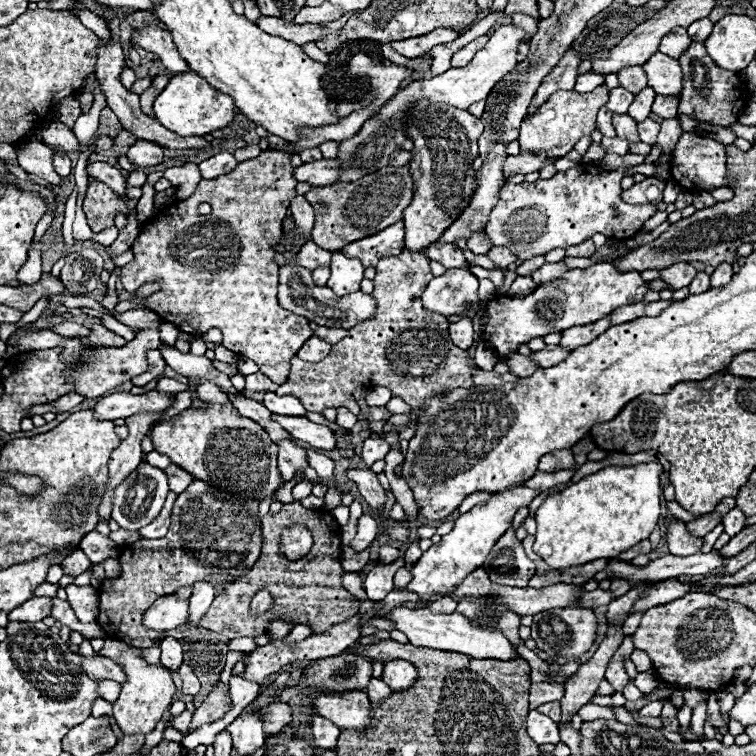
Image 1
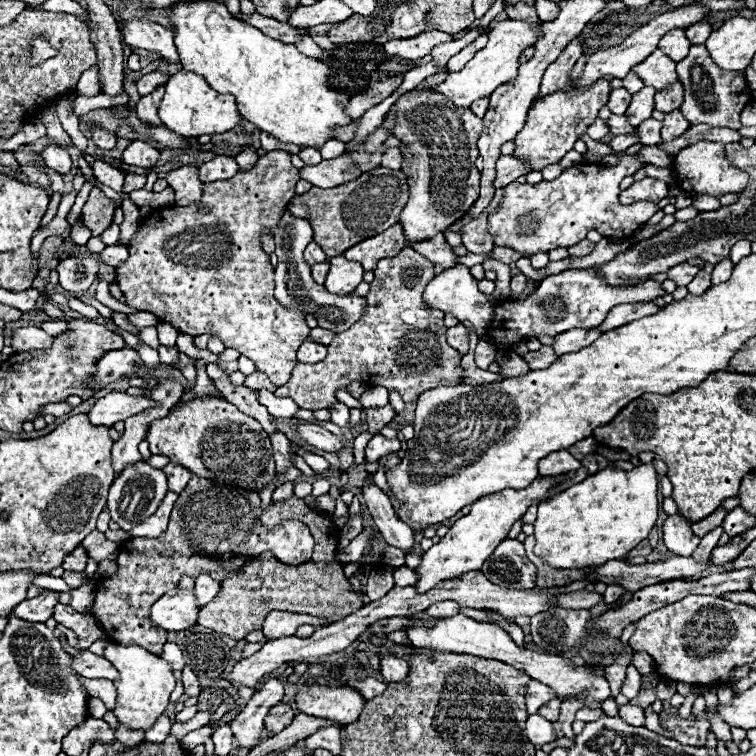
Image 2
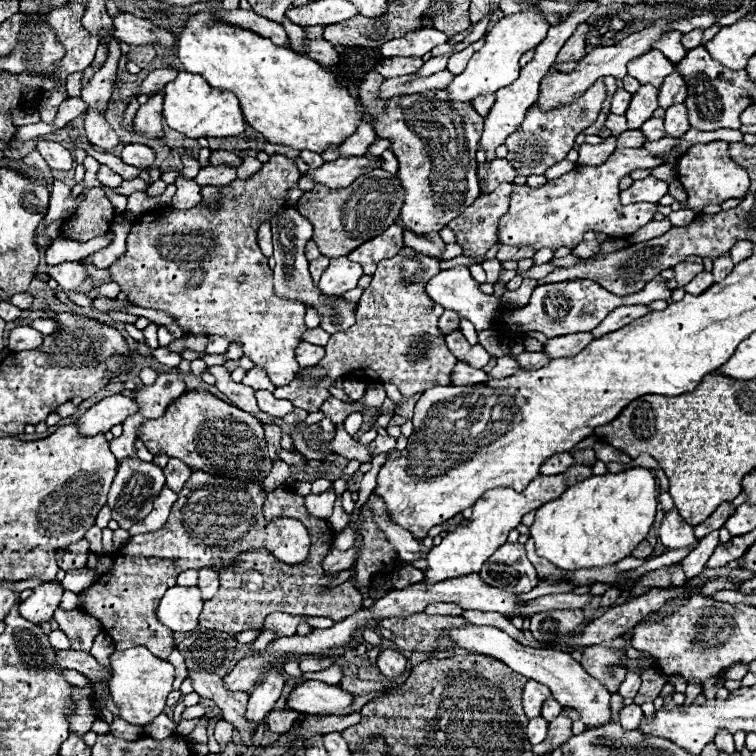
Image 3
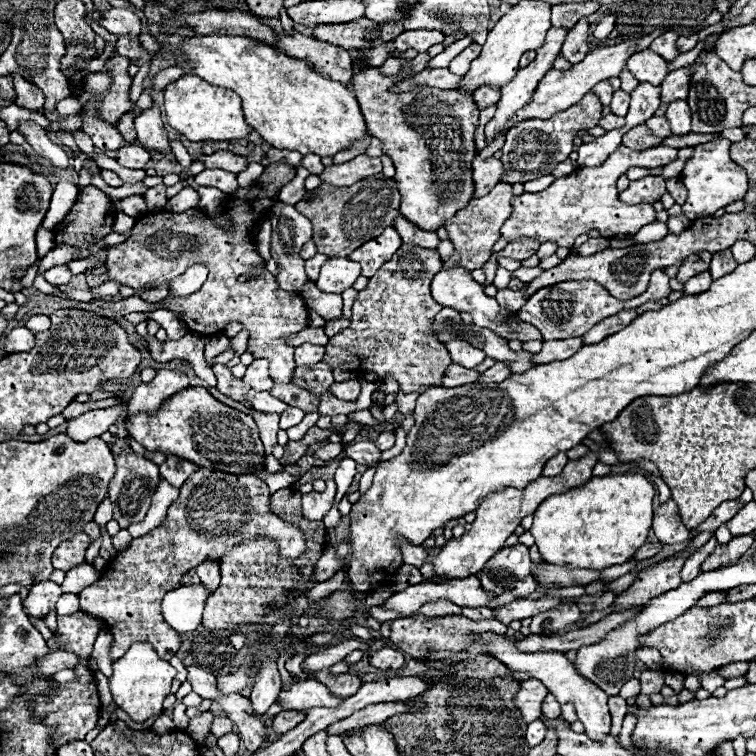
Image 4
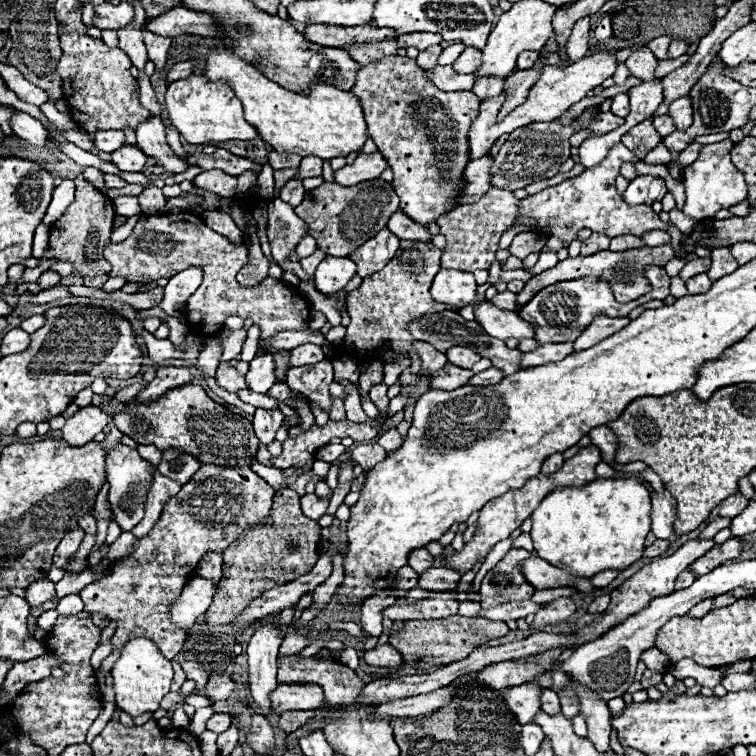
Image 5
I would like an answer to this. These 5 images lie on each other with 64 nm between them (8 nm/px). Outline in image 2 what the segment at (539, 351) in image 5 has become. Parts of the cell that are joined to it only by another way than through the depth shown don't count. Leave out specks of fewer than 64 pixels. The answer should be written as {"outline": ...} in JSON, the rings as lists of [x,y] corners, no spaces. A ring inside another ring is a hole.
{"outline":[[[590,328],[590,330],[568,330],[564,334],[554,336],[554,344],[552,350],[556,350],[556,354],[568,354],[568,352],[576,352],[582,350],[584,346],[592,344],[596,338],[600,336],[598,328]]]}

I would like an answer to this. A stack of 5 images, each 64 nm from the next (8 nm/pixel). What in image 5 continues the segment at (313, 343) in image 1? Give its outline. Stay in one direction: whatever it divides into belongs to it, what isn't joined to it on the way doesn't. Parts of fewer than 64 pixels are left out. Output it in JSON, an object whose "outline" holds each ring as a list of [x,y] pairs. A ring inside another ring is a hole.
{"outline":[[[302,344],[290,350],[290,366],[296,366],[296,368],[316,364],[322,360],[324,360],[324,354],[318,344]]]}

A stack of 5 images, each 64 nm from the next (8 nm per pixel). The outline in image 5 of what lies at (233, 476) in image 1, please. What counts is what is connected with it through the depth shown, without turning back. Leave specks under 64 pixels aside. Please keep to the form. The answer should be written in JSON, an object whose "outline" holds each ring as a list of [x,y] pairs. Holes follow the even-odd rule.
{"outline":[[[194,384],[180,386],[180,390],[168,390],[168,394],[152,402],[152,406],[140,406],[140,402],[128,400],[120,412],[112,414],[112,422],[122,434],[130,436],[138,444],[156,446],[158,450],[180,448],[198,458],[202,464],[252,466],[258,450],[258,438],[254,436],[252,424],[212,402],[204,388]]]}

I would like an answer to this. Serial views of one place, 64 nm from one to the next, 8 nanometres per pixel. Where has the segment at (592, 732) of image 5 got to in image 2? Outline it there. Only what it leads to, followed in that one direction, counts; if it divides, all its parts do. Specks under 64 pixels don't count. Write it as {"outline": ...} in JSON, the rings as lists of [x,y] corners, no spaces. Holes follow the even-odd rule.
{"outline":[[[414,614],[416,626],[408,628],[408,638],[412,640],[412,646],[416,648],[432,648],[440,652],[462,652],[462,654],[472,654],[480,658],[500,658],[500,662],[508,666],[516,666],[518,670],[524,670],[530,678],[544,682],[546,686],[552,686],[556,690],[556,696],[560,700],[568,700],[572,696],[584,694],[584,706],[586,708],[602,708],[602,702],[610,698],[610,686],[604,676],[592,674],[586,666],[574,666],[568,656],[562,654],[548,654],[548,652],[536,652],[524,646],[518,646],[502,628],[494,624],[484,624],[476,622],[464,614],[456,614],[452,618],[442,618],[438,620],[432,628],[424,628],[418,618],[424,614]]]}

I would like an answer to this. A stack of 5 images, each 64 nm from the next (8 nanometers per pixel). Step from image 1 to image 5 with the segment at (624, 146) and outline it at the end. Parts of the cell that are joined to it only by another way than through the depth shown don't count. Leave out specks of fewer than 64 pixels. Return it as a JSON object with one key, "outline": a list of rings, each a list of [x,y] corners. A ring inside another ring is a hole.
{"outline":[[[646,118],[644,122],[636,124],[622,136],[622,144],[628,146],[628,150],[632,150],[632,154],[636,154],[638,160],[644,158],[648,150],[652,150],[652,146],[658,146],[660,142],[662,142],[662,136],[656,134],[652,126],[652,118]]]}

